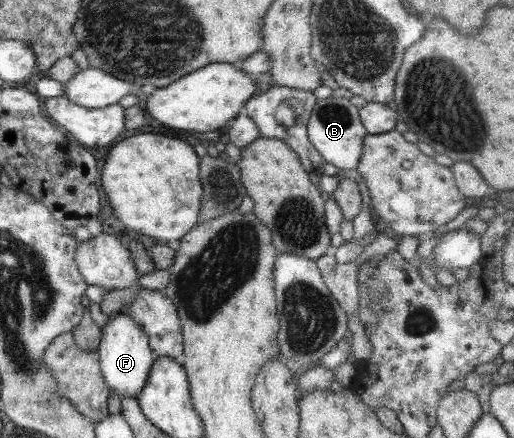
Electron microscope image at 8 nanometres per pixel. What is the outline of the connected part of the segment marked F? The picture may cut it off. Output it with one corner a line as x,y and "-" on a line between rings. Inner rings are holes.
124,313
110,315
101,329
101,340
96,353
99,356
99,367
106,385
120,397
134,397
144,386
152,362
157,357
148,346
148,340
132,318

